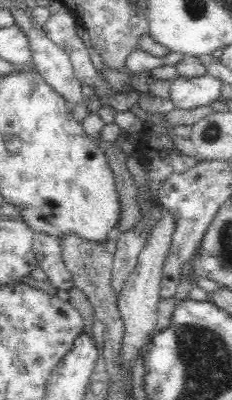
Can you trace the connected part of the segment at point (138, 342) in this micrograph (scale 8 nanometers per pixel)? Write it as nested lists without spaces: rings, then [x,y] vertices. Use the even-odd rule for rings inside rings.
[[[162,206],[158,222],[149,232],[146,244],[143,246],[134,270],[124,281],[124,286],[118,292],[119,309],[126,325],[126,337],[124,341],[123,357],[125,366],[135,359],[139,350],[145,346],[148,334],[161,321],[157,314],[158,288],[160,288],[160,268],[164,264],[166,255],[170,250],[174,232],[178,228],[179,218],[169,209]]]

